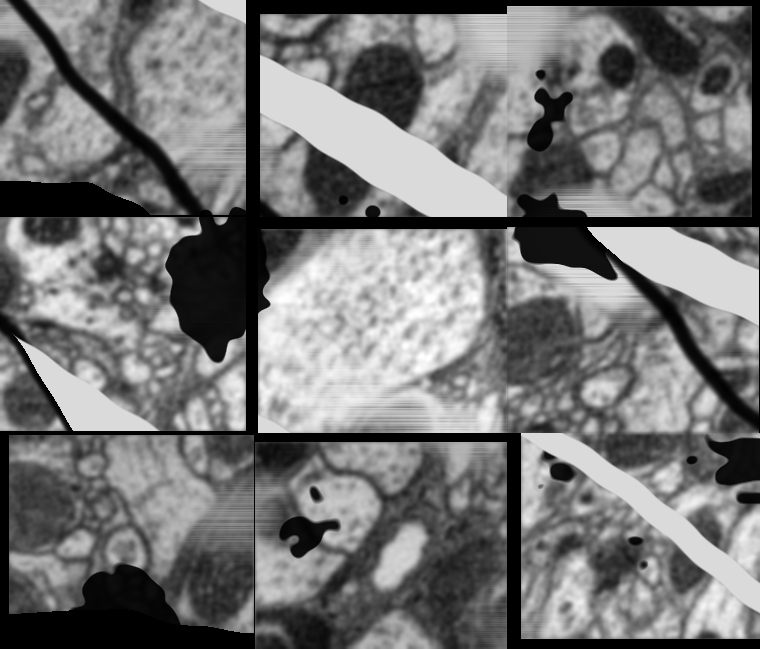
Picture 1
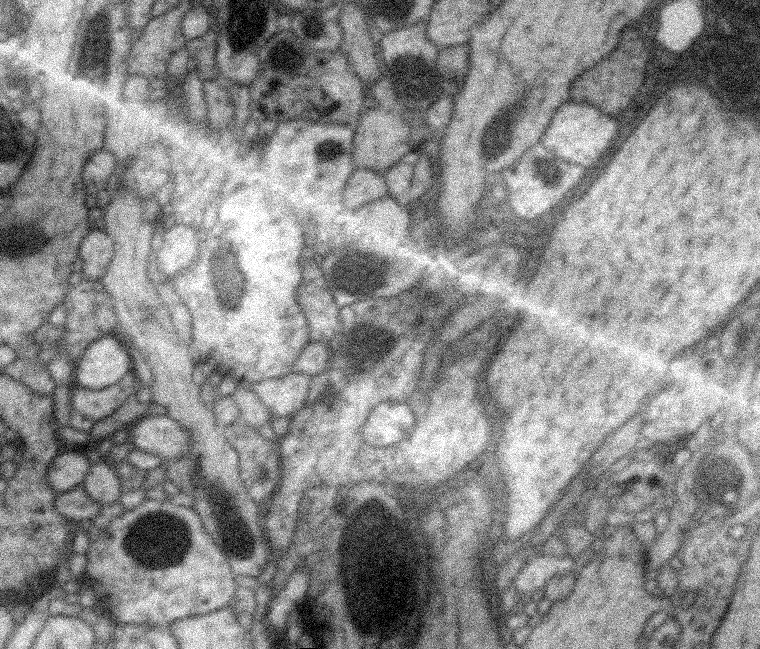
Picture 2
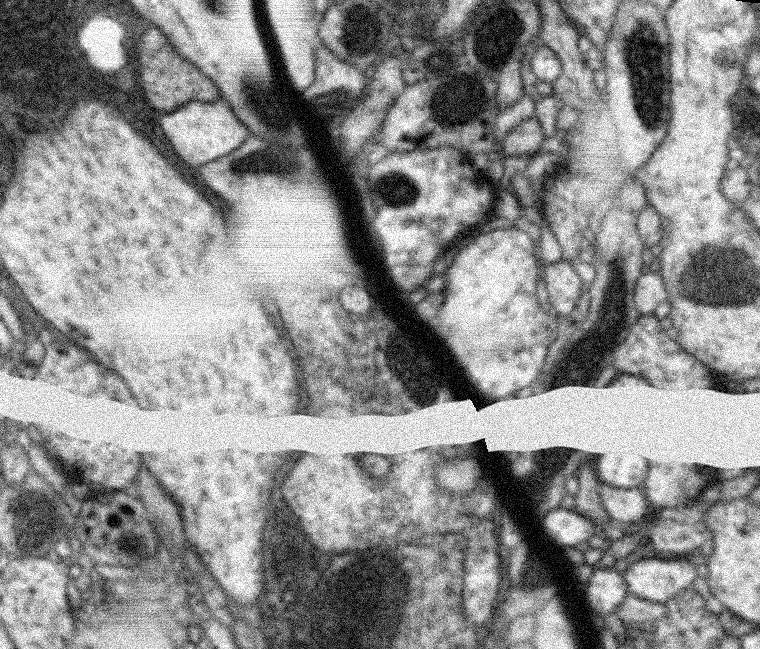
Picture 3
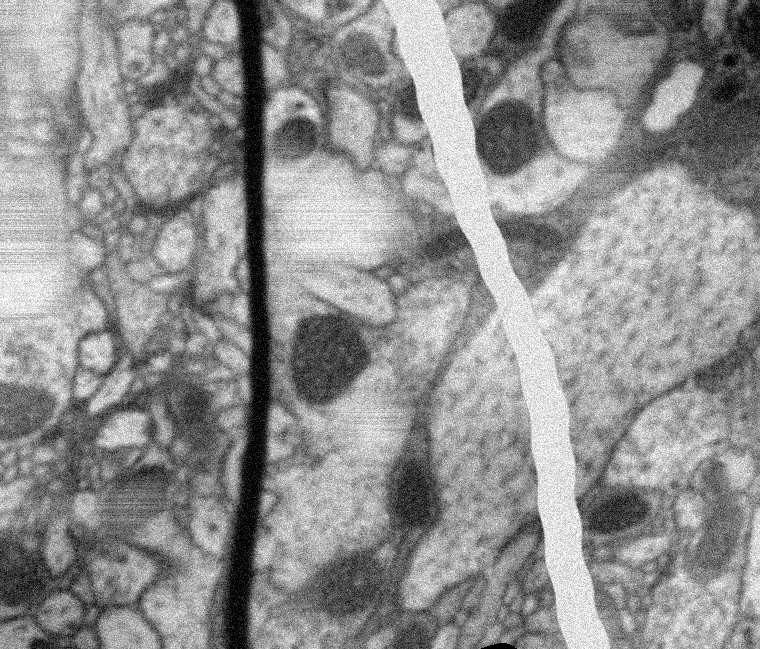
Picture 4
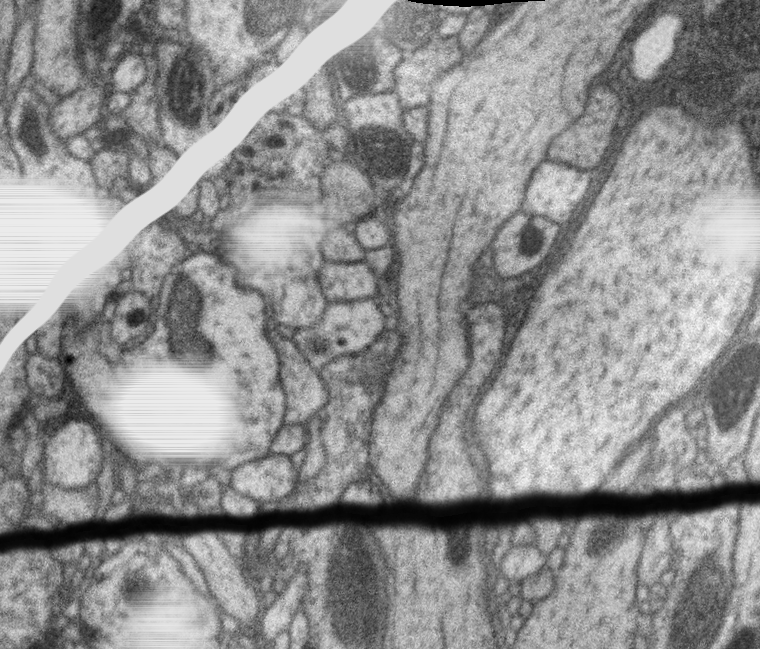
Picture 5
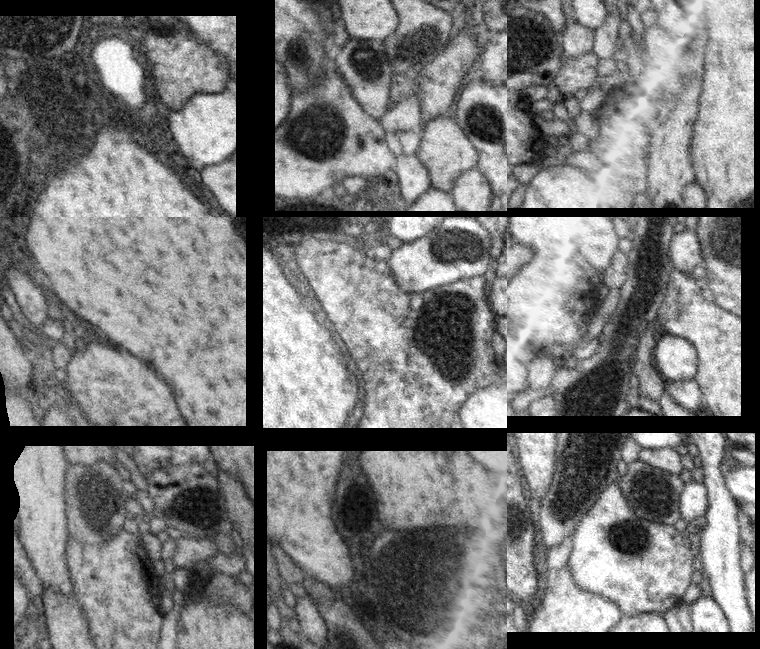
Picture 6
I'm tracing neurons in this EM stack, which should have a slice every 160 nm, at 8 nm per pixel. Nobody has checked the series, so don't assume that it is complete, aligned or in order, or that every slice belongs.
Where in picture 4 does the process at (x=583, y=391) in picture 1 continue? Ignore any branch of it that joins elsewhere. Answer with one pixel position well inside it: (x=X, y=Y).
(x=125, y=428)

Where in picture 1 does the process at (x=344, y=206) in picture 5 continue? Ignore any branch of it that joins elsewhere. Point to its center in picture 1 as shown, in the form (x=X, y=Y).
(x=643, y=148)

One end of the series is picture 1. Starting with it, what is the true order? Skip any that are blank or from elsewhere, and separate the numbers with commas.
1, 4, 6, 3, 2, 5

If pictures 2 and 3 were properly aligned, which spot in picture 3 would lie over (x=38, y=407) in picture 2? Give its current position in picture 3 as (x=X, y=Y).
(x=681, y=515)

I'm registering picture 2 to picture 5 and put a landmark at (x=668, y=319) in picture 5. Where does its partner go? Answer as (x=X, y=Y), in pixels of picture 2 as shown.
(x=689, y=268)

